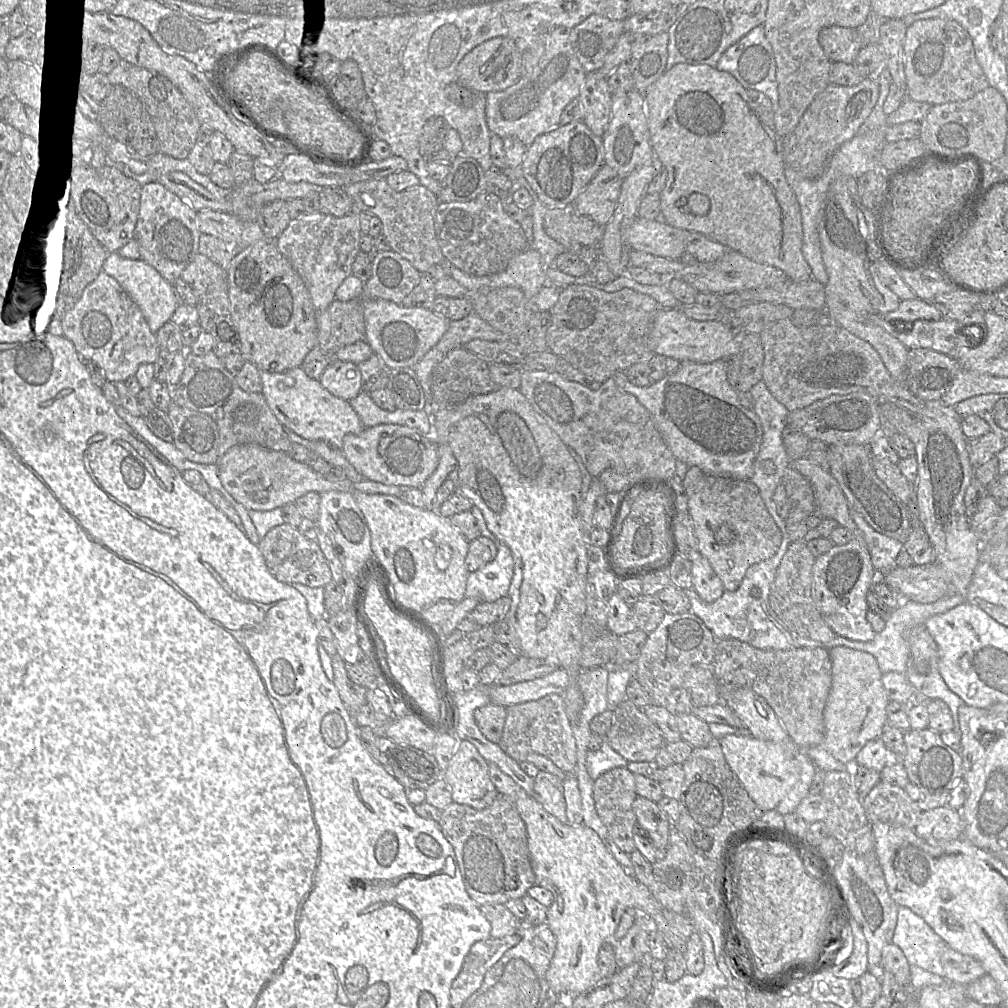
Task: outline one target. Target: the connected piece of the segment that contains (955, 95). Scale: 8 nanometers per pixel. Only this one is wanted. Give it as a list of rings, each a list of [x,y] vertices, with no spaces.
[[[928,18],[910,24],[904,41],[907,98],[937,105],[963,101],[988,88],[969,33],[952,19]]]

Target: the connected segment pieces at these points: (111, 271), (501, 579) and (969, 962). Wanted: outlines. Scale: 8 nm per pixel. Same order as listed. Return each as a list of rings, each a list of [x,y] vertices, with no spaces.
[[[118,252],[108,253],[103,271],[117,280],[132,301],[140,308],[148,326],[154,334],[169,322],[178,303],[171,284],[150,264],[142,259],[128,259]]]
[[[474,505],[470,511],[478,522],[481,535],[495,543],[497,554],[491,562],[468,573],[465,597],[480,602],[494,602],[508,596],[514,574],[514,560],[509,547],[489,531],[480,509]]]
[[[947,946],[941,955],[944,978],[950,982],[967,985],[986,974],[982,964],[971,956]]]

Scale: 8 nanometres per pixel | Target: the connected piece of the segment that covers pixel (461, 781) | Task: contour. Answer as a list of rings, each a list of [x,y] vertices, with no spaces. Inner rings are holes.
[[[459,740],[455,754],[443,772],[443,779],[451,789],[452,802],[477,810],[493,803],[498,791],[490,779],[488,764],[472,743]]]

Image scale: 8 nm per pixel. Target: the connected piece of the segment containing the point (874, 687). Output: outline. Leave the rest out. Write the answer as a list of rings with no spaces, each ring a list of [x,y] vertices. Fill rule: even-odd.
[[[845,646],[830,649],[829,655],[832,684],[823,710],[822,745],[835,759],[852,766],[858,752],[868,741],[879,738],[887,725],[887,706],[890,700],[873,655]]]

